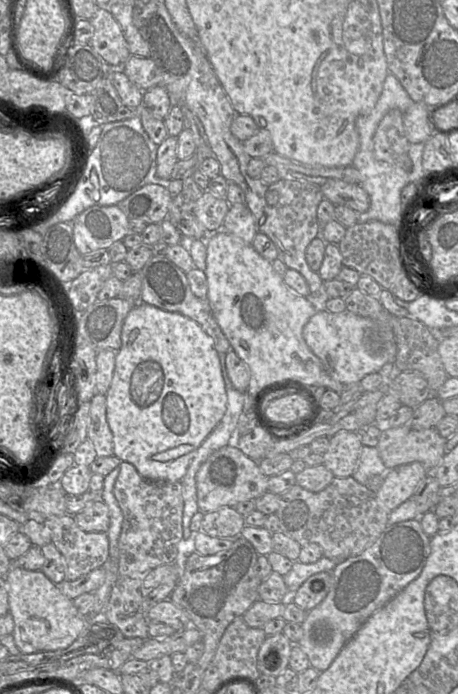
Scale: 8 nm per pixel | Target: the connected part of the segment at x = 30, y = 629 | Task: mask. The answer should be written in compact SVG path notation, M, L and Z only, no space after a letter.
M12 562L12 568L5 576L5 580L7 582L9 613L11 614L14 620L14 631L12 635L14 637L15 644L21 653L31 654L37 652L51 652L51 651L65 649L68 646L70 646L86 628L87 618L81 616L78 613L77 609L74 606L73 600L66 597L59 589L59 586L54 582L52 582L42 571L31 571L21 567L13 567L13 562Z

